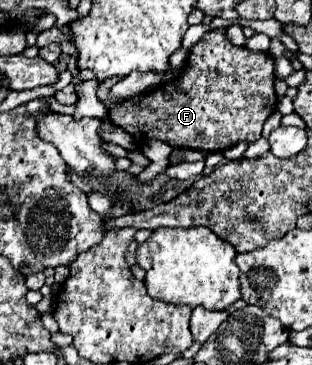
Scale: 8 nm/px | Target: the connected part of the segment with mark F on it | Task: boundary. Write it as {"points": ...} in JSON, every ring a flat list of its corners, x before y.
{"points":[[222,28,206,32,198,44,192,46,186,60,184,72,178,80,158,86,146,94,130,100,116,100,108,92,114,84,100,84,98,98,108,106,108,116,116,126,124,128,136,142,136,146,146,144,146,140,166,140,172,148,188,148,202,152,222,152,238,142,256,142,262,134,264,120,276,110,278,96,274,94,274,60,264,52,250,52,244,46,234,46]]}

